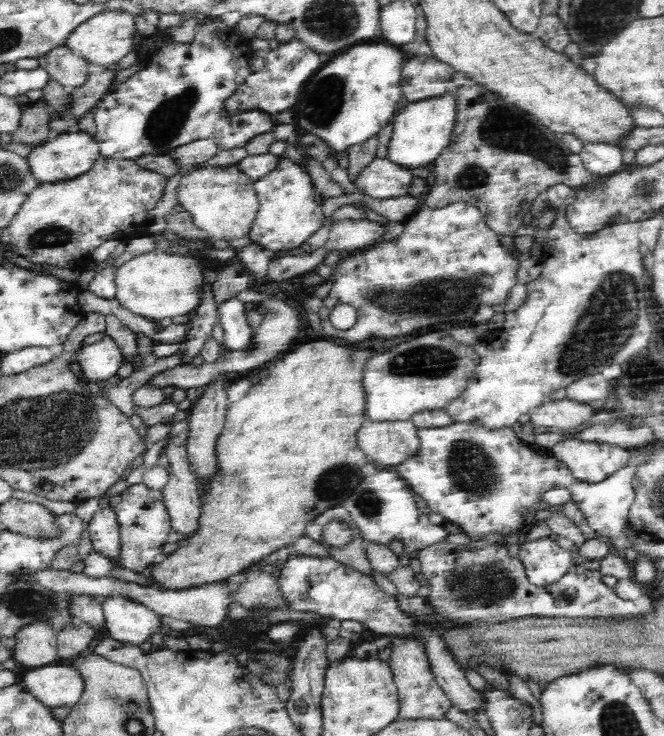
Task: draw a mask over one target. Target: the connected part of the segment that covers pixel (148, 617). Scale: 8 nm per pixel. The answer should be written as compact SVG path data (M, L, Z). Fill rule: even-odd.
M108 597L102 604L104 628L110 639L140 648L162 631L160 618L142 604L120 597Z

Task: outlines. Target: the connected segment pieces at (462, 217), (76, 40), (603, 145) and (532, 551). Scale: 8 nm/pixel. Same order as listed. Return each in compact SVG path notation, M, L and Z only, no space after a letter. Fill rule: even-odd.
M452 201L450 204L444 205L442 208L430 208L421 204L418 208L410 211L410 214L407 214L406 218L400 221L400 224L402 224L402 232L400 232L396 238L392 238L392 240L382 239L376 241L373 245L368 245L361 249L355 249L354 251L343 253L343 255L340 256L340 260L334 264L332 274L327 278L328 281L330 280L330 282L332 282L330 291L328 292L328 295L322 299L320 306L314 310L316 318L320 320L320 332L318 333L319 338L326 342L333 342L336 346L343 345L357 347L359 345L363 346L362 338L364 338L364 336L366 336L366 338L374 336L374 338L382 338L382 340L392 340L392 338L398 338L400 336L405 336L406 338L418 336L419 334L430 333L437 329L449 329L456 328L456 326L474 325L474 316L478 314L481 304L482 306L491 307L504 306L504 304L508 302L512 290L518 286L518 270L520 270L520 266L522 266L520 252L517 251L516 248L510 250L509 247L502 245L500 234L489 227L479 208L474 206L474 204L469 202ZM336 304L349 304L356 309L358 318L356 318L356 324L354 324L352 328L348 328L348 330L336 330L336 328L330 326L328 316L330 316L330 312L332 312L332 308L334 308Z
M102 12L79 24L67 36L66 46L72 52L78 53L91 67L106 69L114 67L121 58L132 51L134 34L136 34L134 18L120 12Z
M583 142L579 156L594 176L601 177L624 166L622 148L608 142Z
M549 536L530 540L519 546L516 556L525 566L529 582L547 587L567 574L574 565L576 552L562 548L556 537Z

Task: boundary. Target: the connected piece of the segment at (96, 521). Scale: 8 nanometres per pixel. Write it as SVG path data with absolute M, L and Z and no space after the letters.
M104 508L97 510L92 520L87 525L93 548L112 555L117 560L117 565L120 562L119 553L119 534L118 523L115 522L115 514L112 508Z

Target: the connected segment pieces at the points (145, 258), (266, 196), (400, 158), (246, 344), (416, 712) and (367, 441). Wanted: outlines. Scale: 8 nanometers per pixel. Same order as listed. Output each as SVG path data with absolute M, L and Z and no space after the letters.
M152 250L134 256L113 274L115 299L122 308L144 318L174 318L192 314L204 296L204 272L197 263L197 256L180 256Z
M281 157L280 166L274 172L253 182L259 209L250 231L249 238L261 244L271 252L298 248L321 226L324 215L320 203L316 203L312 195L310 175L302 166Z
M456 94L429 99L422 103L409 104L392 119L391 135L388 139L386 159L404 170L414 170L432 165L434 160L450 144L456 116Z
M236 297L226 300L218 308L219 322L225 332L224 342L233 350L240 354L250 354L256 346L256 328L248 324L246 320L244 303Z
M421 632L394 634L394 636L386 638L390 642L385 663L390 667L400 700L397 718L400 720L422 719L424 717L448 719L448 712L452 710L453 705L434 676Z
M365 420L355 432L360 450L364 452L367 462L374 462L378 466L394 466L413 455L417 449L417 428L408 420L395 420L390 422L370 422Z

